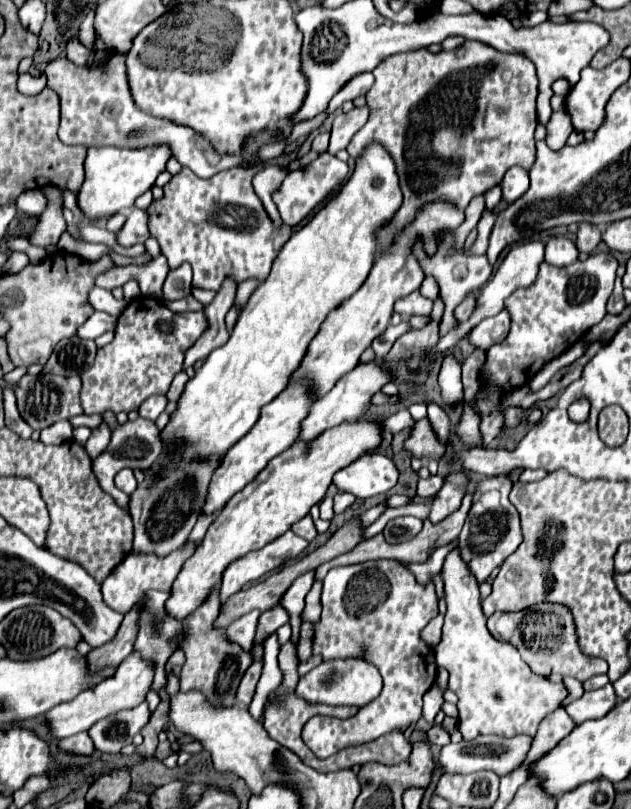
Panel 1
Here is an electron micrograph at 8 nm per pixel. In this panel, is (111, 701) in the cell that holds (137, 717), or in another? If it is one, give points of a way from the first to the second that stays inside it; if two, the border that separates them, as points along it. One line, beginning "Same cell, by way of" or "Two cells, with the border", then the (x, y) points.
Two cells, with the border (89, 731), (93, 724), (96, 724), (99, 720), (104, 720), (107, 716), (112, 716), (126, 709), (136, 708), (139, 704), (146, 701)

